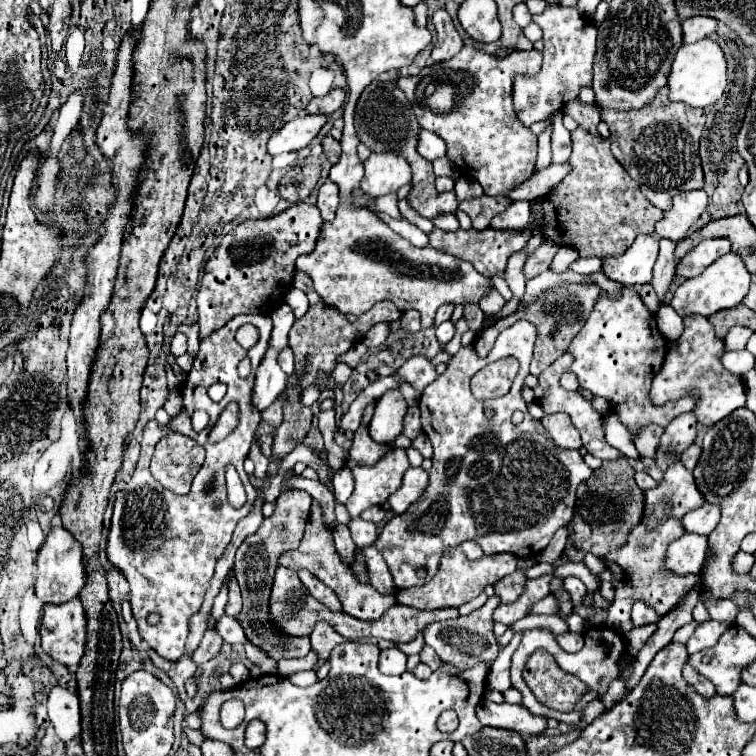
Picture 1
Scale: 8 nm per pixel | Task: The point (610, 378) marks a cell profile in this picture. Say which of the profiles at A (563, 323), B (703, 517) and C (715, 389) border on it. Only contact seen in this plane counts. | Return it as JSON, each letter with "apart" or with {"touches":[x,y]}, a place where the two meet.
{"A":{"touches":[584,323]},"B":"apart","C":{"touches":[671,401]}}

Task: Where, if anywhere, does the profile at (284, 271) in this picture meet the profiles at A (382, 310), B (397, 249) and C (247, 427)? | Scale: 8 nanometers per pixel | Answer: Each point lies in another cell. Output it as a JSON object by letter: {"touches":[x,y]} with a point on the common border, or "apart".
{"A":{"touches":[293,277]},"B":{"touches":[312,250]},"C":{"touches":[230,320]}}

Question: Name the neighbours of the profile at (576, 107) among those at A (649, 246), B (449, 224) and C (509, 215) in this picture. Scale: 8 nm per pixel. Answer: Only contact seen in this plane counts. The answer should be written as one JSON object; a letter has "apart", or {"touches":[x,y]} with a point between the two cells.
{"A":"apart","B":"apart","C":"apart"}

